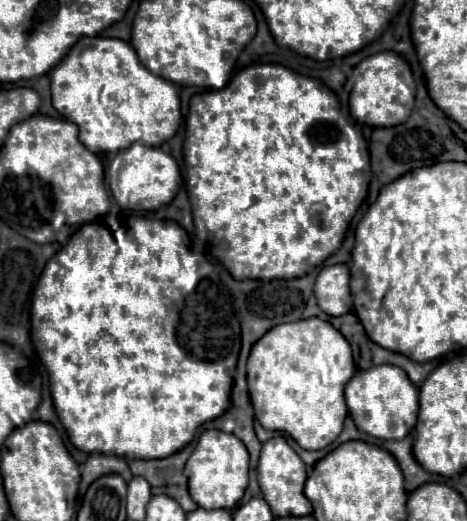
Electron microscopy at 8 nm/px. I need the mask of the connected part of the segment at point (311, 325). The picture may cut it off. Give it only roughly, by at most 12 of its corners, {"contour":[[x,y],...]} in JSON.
{"contour":[[272,327],[246,371],[254,415],[308,451],[340,435],[348,341]]}

